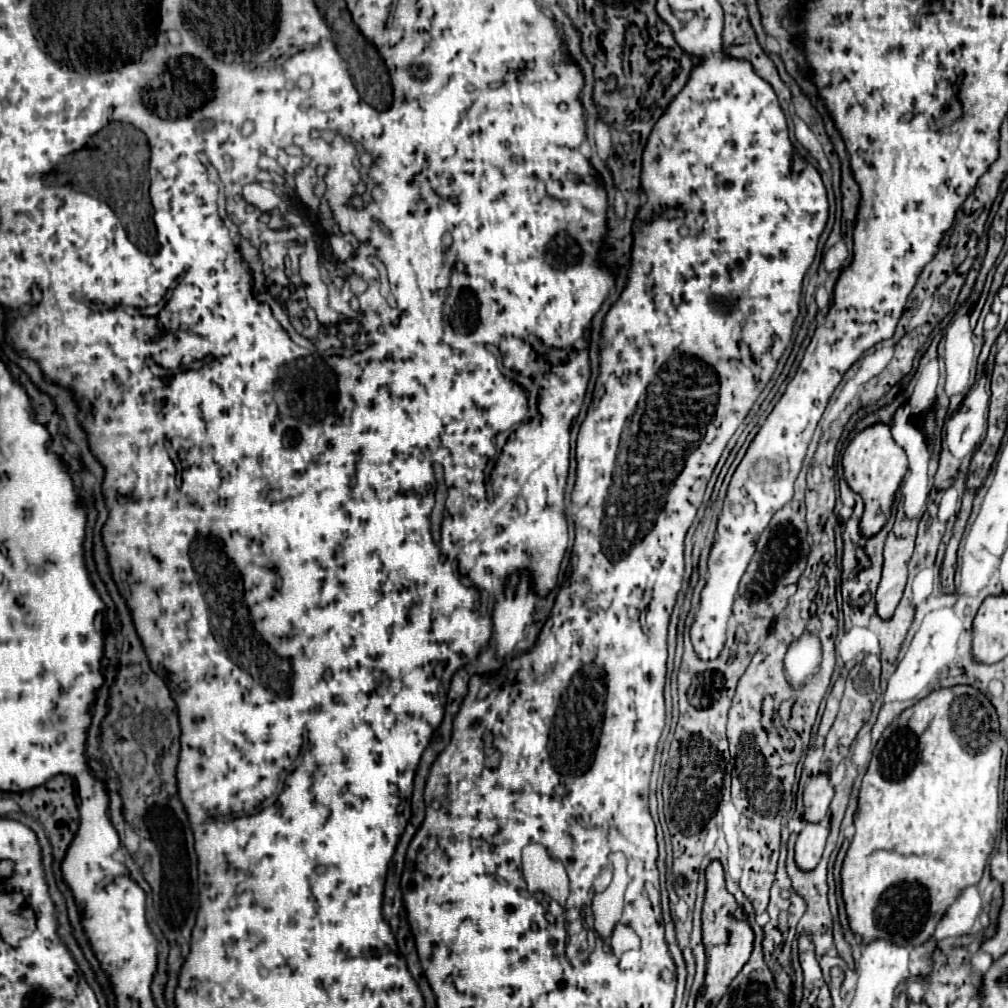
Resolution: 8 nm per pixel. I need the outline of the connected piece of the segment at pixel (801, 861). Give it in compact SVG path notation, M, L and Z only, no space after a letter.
M824 818L822 822L806 822L802 832L798 834L796 862L802 870L812 870L820 862L828 830L830 830L830 820Z

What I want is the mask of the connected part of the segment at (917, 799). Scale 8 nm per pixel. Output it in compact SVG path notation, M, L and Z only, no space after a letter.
M958 684L950 688L938 688L930 692L926 698L918 700L914 706L906 708L882 734L878 740L868 772L860 786L858 796L858 810L854 814L854 826L856 834L848 848L848 854L844 858L842 866L842 896L846 902L846 912L850 920L850 928L854 934L860 934L864 942L870 942L874 938L890 938L896 944L912 944L918 946L926 942L932 934L940 918L944 916L946 908L954 902L954 898L972 884L978 884L988 860L988 854L994 848L994 838L998 834L998 776L1000 776L1000 756L1002 750L998 746L1000 740L1000 722L998 714L992 706L992 702L974 686Z

